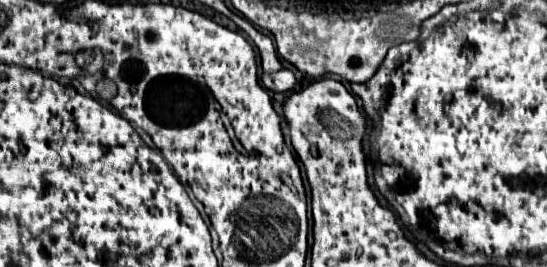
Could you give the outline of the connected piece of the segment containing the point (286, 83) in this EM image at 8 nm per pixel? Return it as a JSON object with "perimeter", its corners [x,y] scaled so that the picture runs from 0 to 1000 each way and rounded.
{"perimeter":[[[514,262],[514,270],[506,270],[506,277],[481,277],[477,300],[481,300],[481,315],[484,315],[488,337],[495,337],[495,345],[514,345],[514,352],[532,345],[536,322],[543,315],[539,277],[536,277],[532,262]]]}

